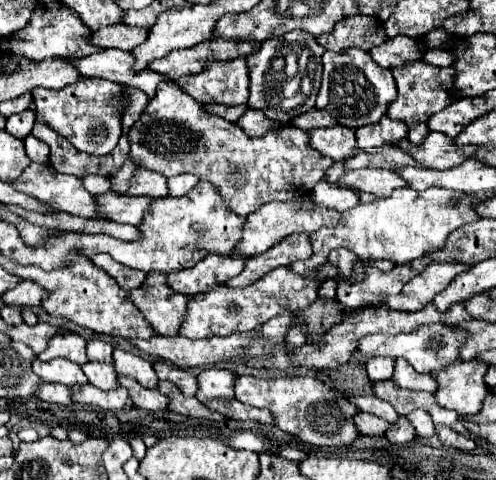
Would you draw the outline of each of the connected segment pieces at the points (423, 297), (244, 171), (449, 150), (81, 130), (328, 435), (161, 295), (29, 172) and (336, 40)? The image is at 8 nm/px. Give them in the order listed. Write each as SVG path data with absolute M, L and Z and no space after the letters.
M432 262L422 274L406 282L400 294L382 298L378 306L388 306L390 310L416 312L428 302L432 302L432 298L442 292L464 270L466 266L458 262Z
M162 80L156 96L128 132L130 158L142 168L164 174L194 174L220 190L226 206L238 216L248 216L266 202L308 194L330 168L330 158L308 146L308 134L286 126L260 138L250 138L236 124L200 110L200 102L184 94L172 80Z
M428 132L422 146L416 146L408 140L396 142L396 146L402 148L404 152L408 152L420 166L438 168L438 170L452 168L452 166L464 162L474 150L472 146L466 146L464 150L454 148L452 138L448 138L446 134L440 134L440 132Z
M82 78L82 82L64 86L60 90L36 88L32 90L32 98L38 114L36 120L48 124L58 134L68 138L76 150L104 156L104 154L110 154L118 144L118 138L122 134L120 114L124 110L120 84L108 82L102 78Z
M238 376L236 378L236 400L268 408L274 418L276 426L308 444L314 446L350 446L360 434L354 426L354 416L358 414L358 408L338 390L330 388L328 384L308 378L308 376L296 376L296 378L254 378L254 376Z
M162 272L148 274L146 288L128 290L126 298L144 314L146 322L154 328L156 334L178 334L178 328L184 318L186 302L190 296L178 294L166 286Z
M32 162L24 174L12 182L12 186L24 194L30 194L50 206L54 206L56 210L62 210L62 212L68 212L68 214L74 214L74 216L82 216L82 218L100 218L100 212L98 212L98 202L96 202L96 196L92 196L82 184L80 184L80 178L76 176L68 176L68 174L60 174L60 172L54 172L50 164L36 164Z
M350 16L336 22L332 32L320 34L318 42L332 52L342 52L346 48L362 48L370 50L374 46L380 46L386 40L384 24L378 18L370 16Z

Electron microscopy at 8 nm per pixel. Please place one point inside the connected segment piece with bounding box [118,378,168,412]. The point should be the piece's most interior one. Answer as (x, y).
(143, 398)

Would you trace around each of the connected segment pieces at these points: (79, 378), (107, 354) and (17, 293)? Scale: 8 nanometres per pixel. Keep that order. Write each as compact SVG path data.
M34 358L32 370L44 382L56 382L56 384L64 384L64 386L88 384L86 374L82 372L82 368L74 362L68 362L68 360L56 358L56 360L50 360L50 362L40 362L38 358Z
M90 340L88 342L88 360L112 364L112 346L102 340Z
M20 280L16 288L8 290L2 294L2 302L6 306L40 306L40 300L44 296L44 290L40 286L36 286L36 282L32 280Z

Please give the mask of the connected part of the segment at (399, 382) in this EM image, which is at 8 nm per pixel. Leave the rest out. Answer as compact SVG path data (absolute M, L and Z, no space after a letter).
M404 358L396 360L396 368L392 374L392 382L400 388L412 388L412 390L426 390L426 392L436 392L436 380L430 374L420 374L416 372Z

